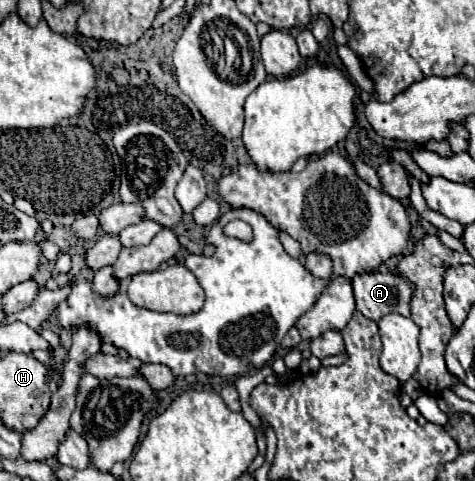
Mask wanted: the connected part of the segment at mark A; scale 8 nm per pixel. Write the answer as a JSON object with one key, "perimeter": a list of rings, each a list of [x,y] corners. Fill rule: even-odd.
{"perimeter":[[[374,270],[374,272],[360,272],[352,278],[352,286],[354,286],[354,296],[356,296],[356,308],[370,320],[378,322],[382,316],[386,314],[400,314],[400,316],[410,316],[410,300],[412,294],[416,290],[416,286],[402,278],[396,272],[382,272],[382,270]]]}

